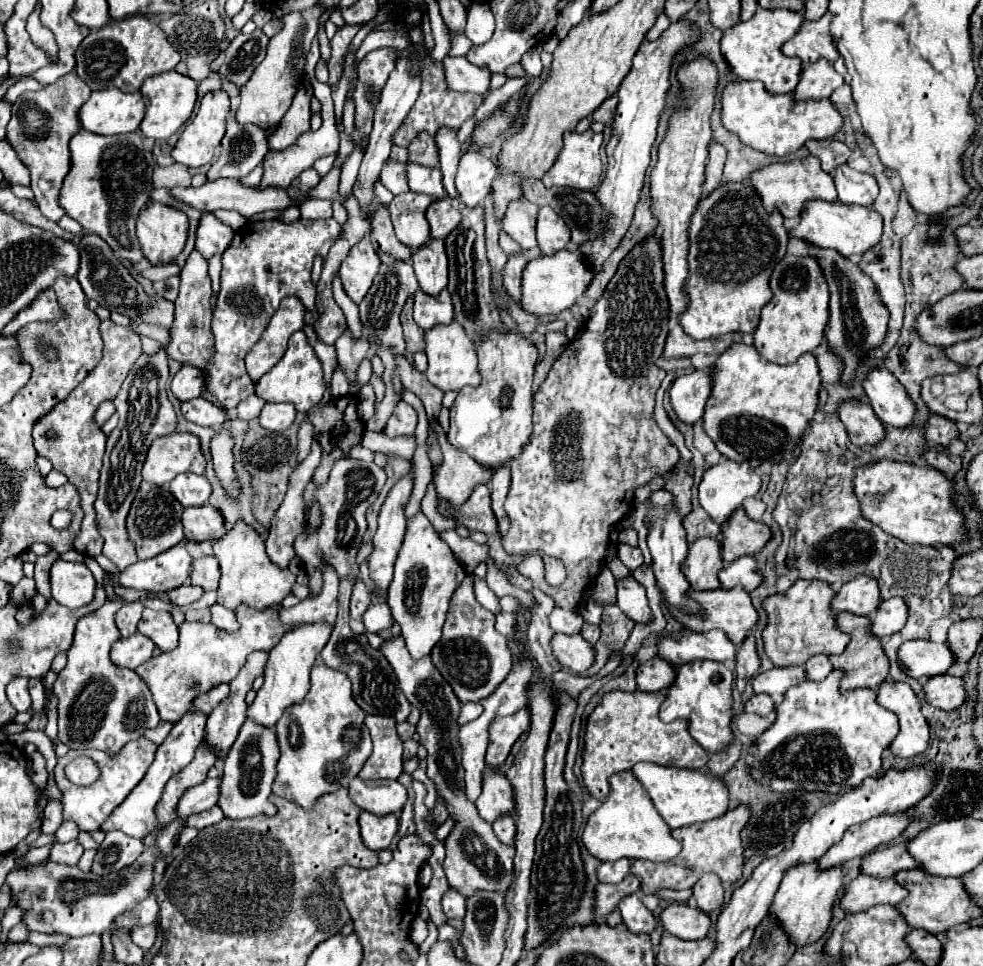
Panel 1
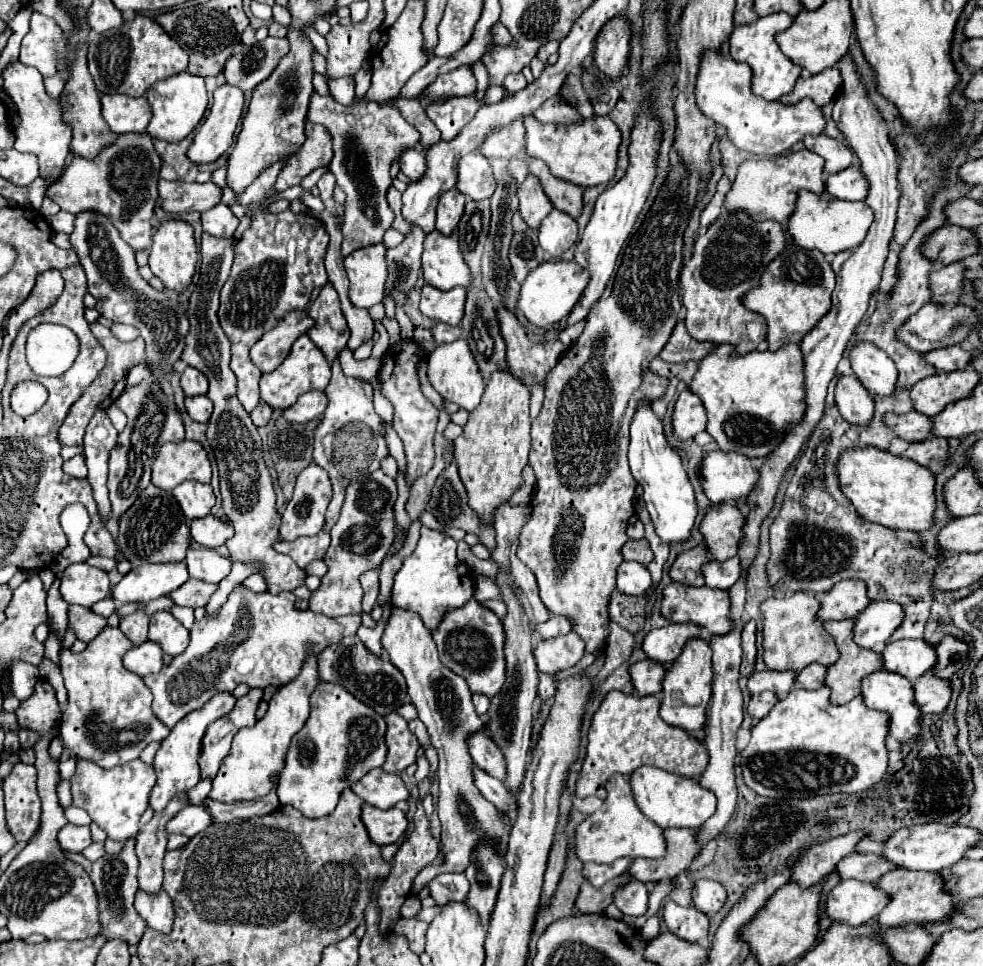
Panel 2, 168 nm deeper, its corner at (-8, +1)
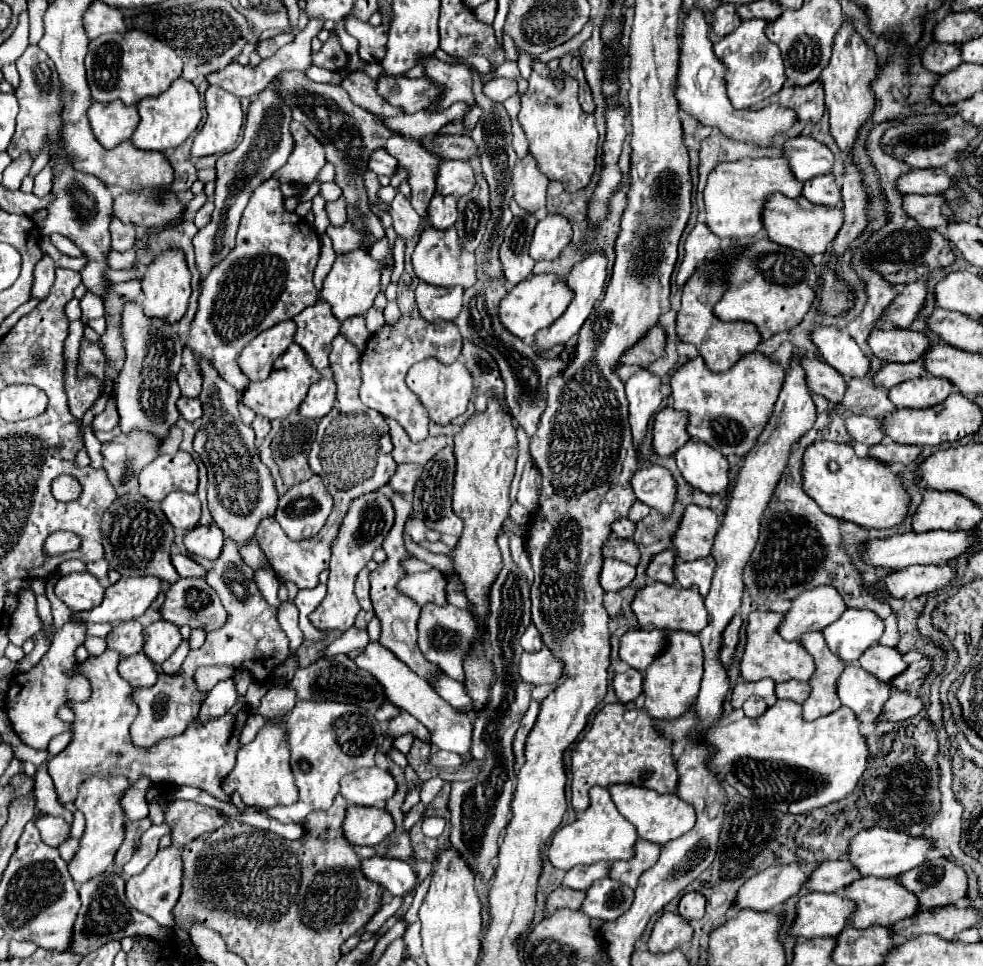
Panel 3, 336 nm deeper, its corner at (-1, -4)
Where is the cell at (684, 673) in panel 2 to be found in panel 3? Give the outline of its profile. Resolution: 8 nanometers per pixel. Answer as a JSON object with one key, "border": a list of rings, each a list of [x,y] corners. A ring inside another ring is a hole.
{"border":[[[671,631],[667,649],[647,667],[643,675],[643,709],[657,719],[677,719],[683,711],[687,711],[699,693],[699,683],[703,675],[703,649],[697,635],[687,631]]]}

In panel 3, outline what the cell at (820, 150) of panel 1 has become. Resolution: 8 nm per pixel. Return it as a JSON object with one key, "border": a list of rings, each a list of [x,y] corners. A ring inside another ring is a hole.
{"border":[[[791,137],[785,141],[783,155],[789,161],[789,169],[793,171],[795,179],[807,181],[817,175],[831,173],[833,167],[833,153],[827,145],[811,139],[811,137]]]}

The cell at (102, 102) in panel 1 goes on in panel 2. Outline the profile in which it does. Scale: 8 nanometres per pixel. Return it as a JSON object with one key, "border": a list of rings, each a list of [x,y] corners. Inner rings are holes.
{"border":[[[102,94],[102,118],[114,134],[144,132],[152,110],[146,98],[130,98],[126,94]]]}

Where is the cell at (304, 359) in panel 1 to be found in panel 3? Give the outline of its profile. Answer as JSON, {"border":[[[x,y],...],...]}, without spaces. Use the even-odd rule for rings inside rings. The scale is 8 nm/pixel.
{"border":[[[293,343],[293,345],[289,345],[287,351],[275,361],[271,375],[269,375],[265,381],[249,383],[249,385],[245,387],[241,401],[243,401],[249,409],[257,411],[257,415],[263,415],[263,417],[267,417],[267,419],[271,419],[271,421],[273,421],[273,419],[283,419],[283,417],[287,417],[287,415],[291,415],[293,411],[299,409],[299,405],[301,405],[301,401],[305,399],[305,395],[307,395],[311,383],[319,381],[319,377],[321,377],[321,373],[311,367],[311,363],[309,363],[307,355],[303,353],[303,349]]]}

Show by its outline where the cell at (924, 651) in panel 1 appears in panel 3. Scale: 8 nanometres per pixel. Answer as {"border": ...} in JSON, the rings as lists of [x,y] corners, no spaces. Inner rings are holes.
{"border":[[[873,645],[859,657],[859,665],[875,675],[881,681],[891,681],[899,673],[907,669],[905,661],[901,659],[901,653],[895,647],[883,647],[883,645]]]}

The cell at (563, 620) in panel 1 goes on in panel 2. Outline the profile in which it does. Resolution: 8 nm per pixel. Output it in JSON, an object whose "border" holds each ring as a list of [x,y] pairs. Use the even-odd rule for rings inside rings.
{"border":[[[550,616],[548,622],[544,624],[536,624],[536,630],[542,638],[554,638],[554,636],[562,636],[562,634],[570,634],[572,626],[568,622],[566,616]]]}

